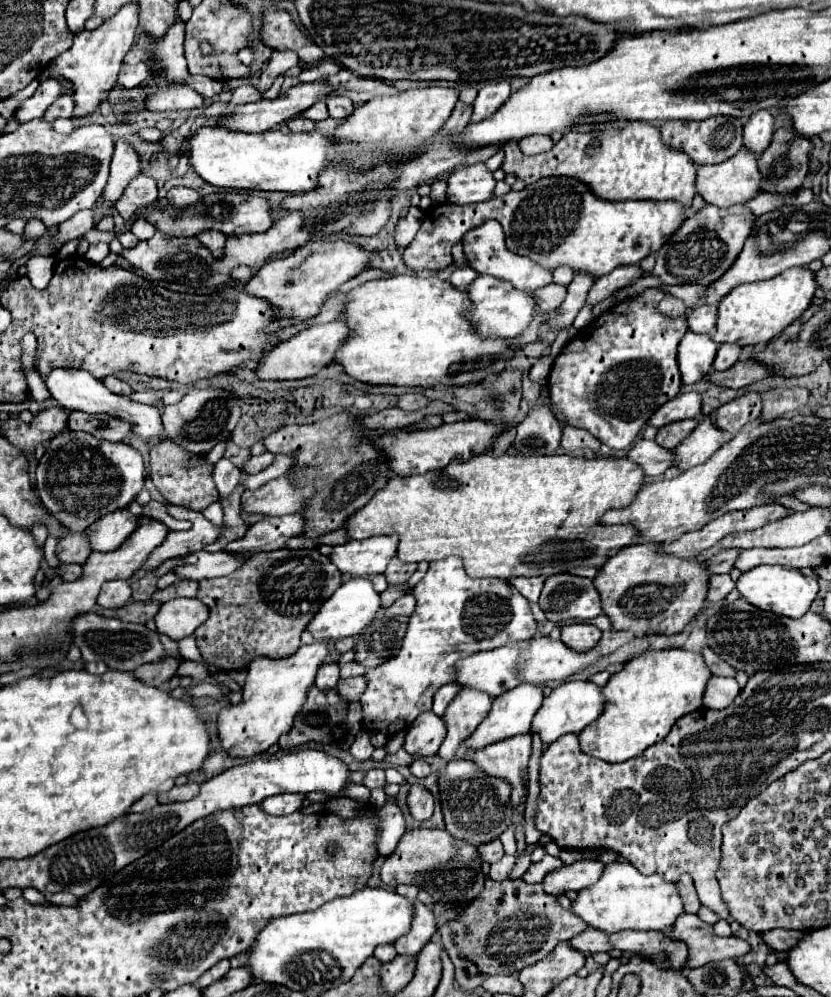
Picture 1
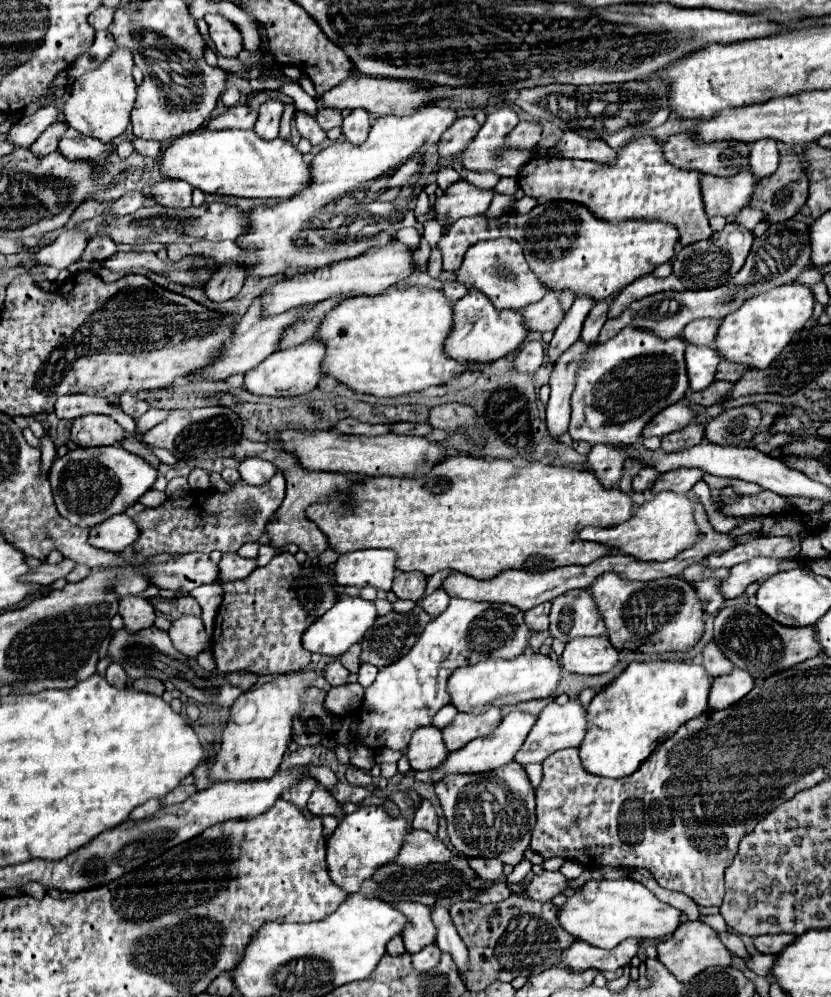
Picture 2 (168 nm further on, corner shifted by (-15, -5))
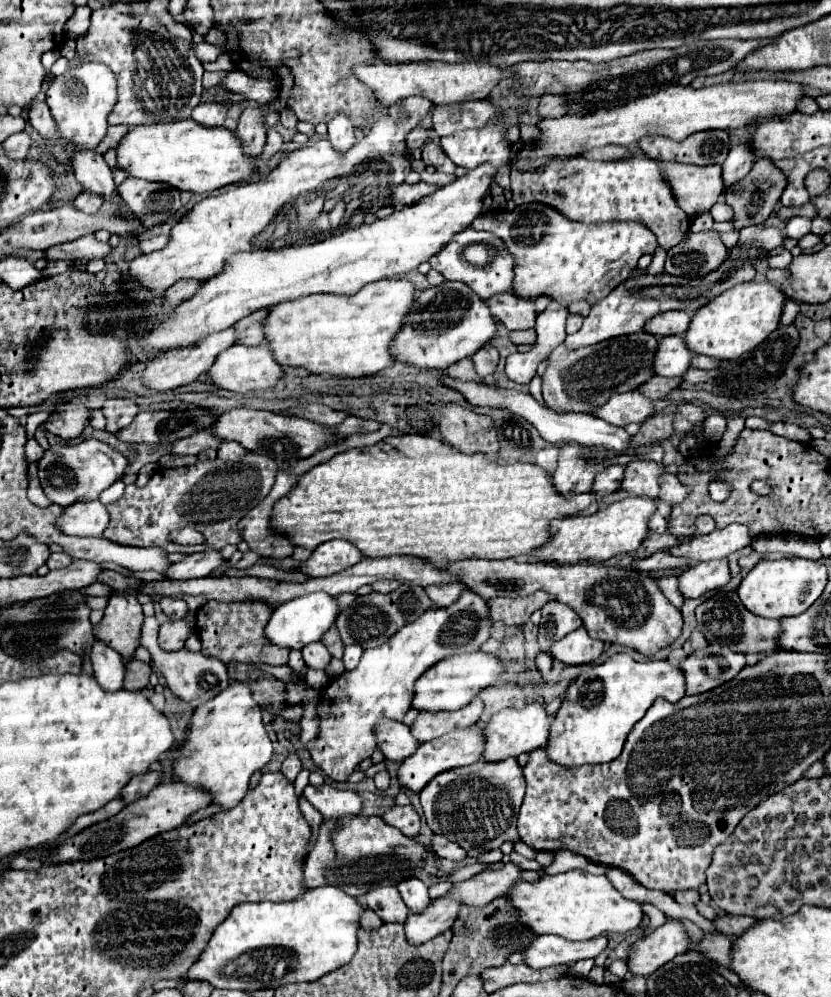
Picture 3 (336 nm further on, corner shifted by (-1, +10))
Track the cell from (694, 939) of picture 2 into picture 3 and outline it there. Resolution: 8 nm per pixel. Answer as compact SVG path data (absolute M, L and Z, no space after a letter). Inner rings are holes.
M668 919L664 925L654 929L644 939L638 939L628 953L628 967L634 975L648 977L664 963L672 961L676 955L686 953L690 947L690 937L682 921Z

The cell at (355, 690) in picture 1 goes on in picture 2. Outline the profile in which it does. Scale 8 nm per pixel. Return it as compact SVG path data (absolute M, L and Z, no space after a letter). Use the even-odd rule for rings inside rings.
M344 684L340 688L330 688L324 698L324 708L334 716L346 716L356 710L356 704L362 704L364 688L356 684Z

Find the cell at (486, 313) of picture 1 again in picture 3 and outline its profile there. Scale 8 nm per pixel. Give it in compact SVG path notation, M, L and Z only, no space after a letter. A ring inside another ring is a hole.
M444 281L442 285L420 293L410 317L406 317L402 333L398 333L398 339L394 339L392 353L400 359L400 363L446 369L482 349L494 337L496 327L498 323L492 317L488 303L482 301L468 285Z

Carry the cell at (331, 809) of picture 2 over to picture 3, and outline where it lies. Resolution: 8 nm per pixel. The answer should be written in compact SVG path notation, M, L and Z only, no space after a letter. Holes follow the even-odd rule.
M306 785L302 797L312 803L322 817L342 817L342 815L360 815L362 801L356 791L334 789L330 785Z

